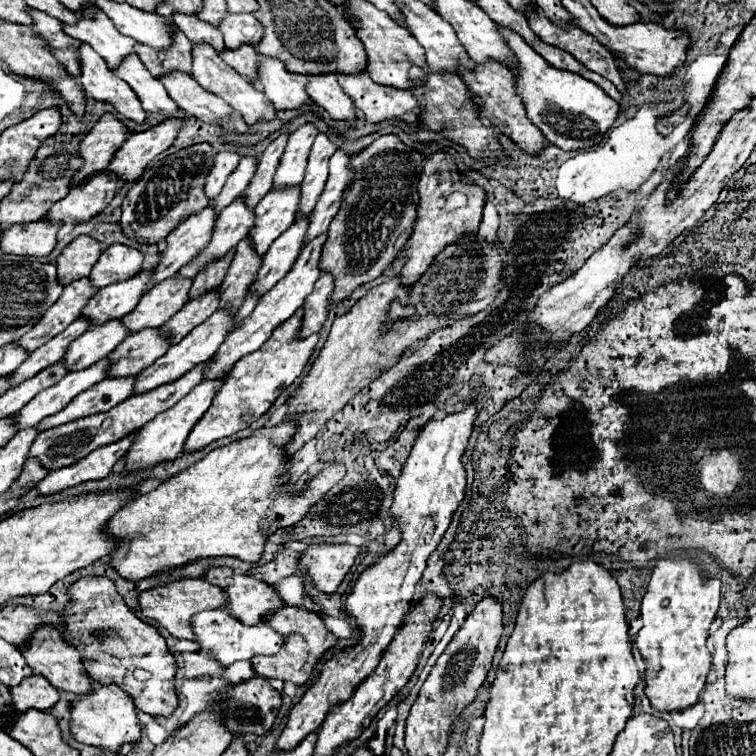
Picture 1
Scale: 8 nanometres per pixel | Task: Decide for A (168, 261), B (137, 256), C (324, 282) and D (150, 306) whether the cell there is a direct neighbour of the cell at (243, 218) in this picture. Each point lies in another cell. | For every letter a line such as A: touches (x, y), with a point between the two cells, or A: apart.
A: touches (205, 247)
B: apart
C: apart
D: touches (184, 277)

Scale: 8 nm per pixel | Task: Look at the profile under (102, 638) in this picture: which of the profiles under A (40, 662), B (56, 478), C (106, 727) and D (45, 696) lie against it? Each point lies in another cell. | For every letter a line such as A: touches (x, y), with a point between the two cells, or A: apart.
A: touches (78, 653)
B: apart
C: touches (118, 687)
D: apart

